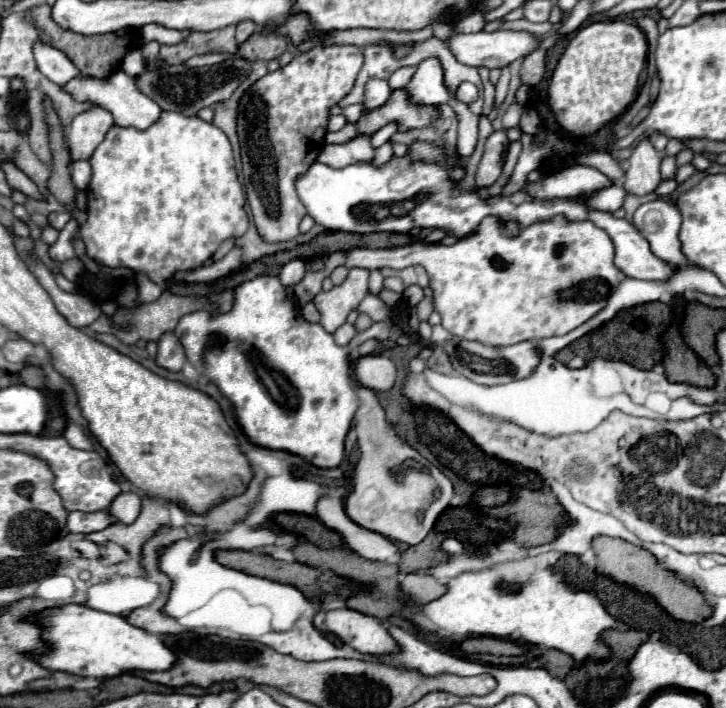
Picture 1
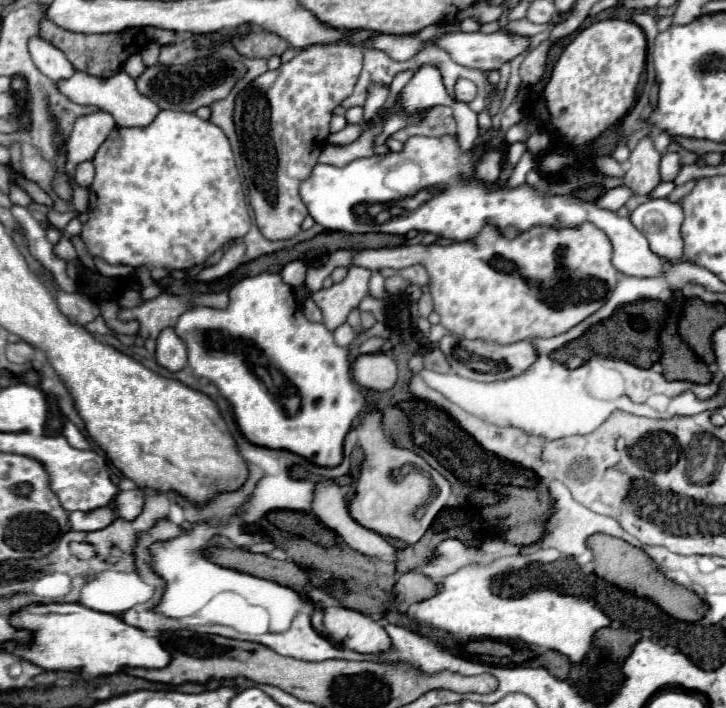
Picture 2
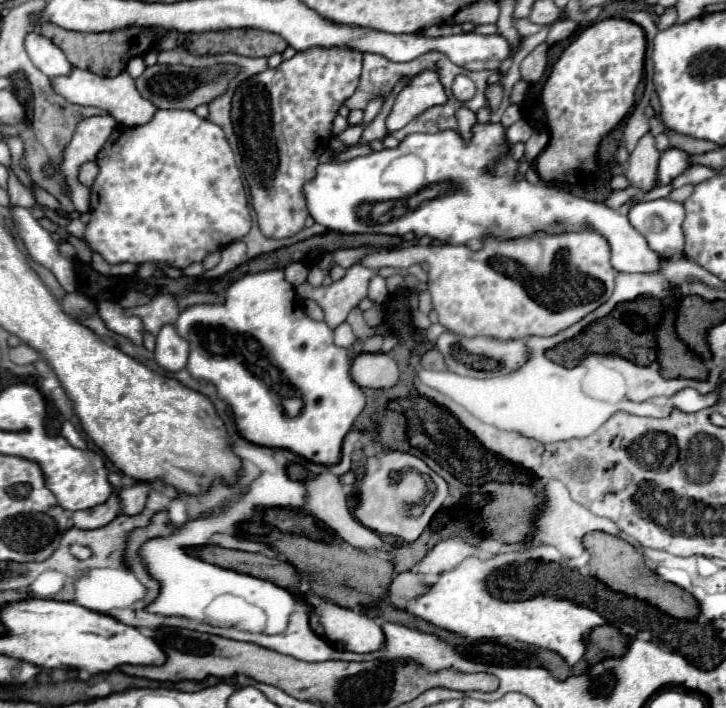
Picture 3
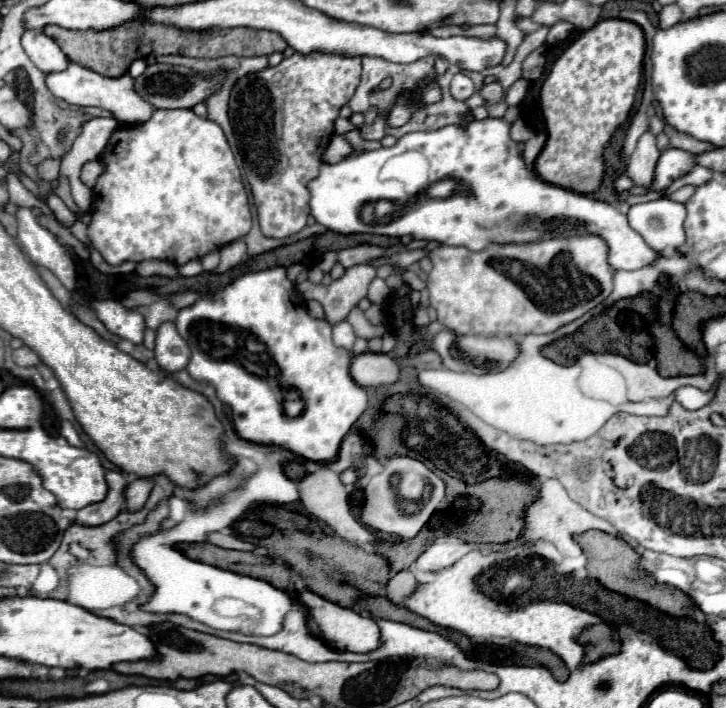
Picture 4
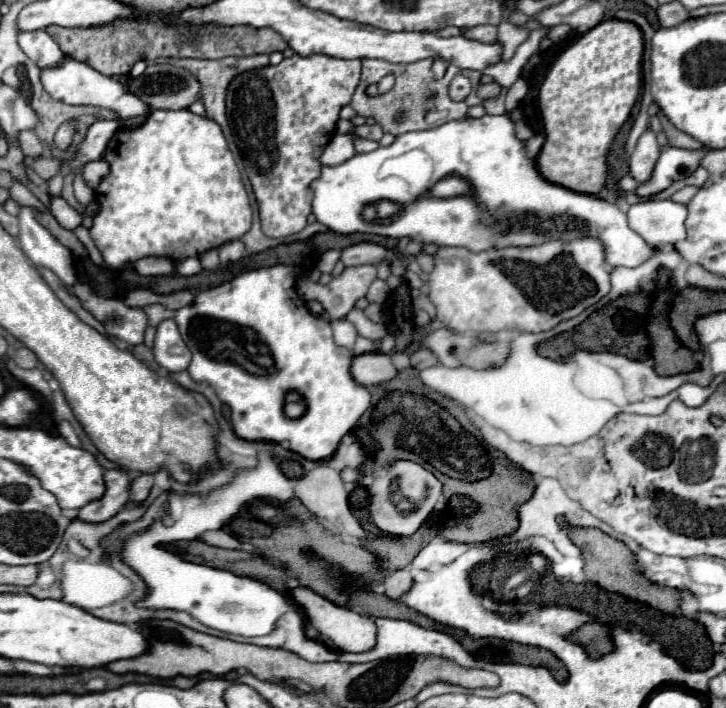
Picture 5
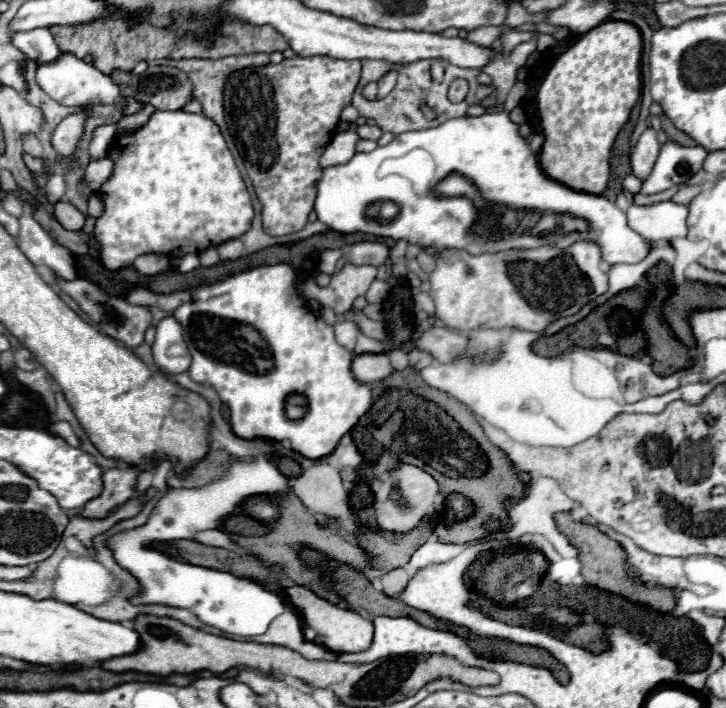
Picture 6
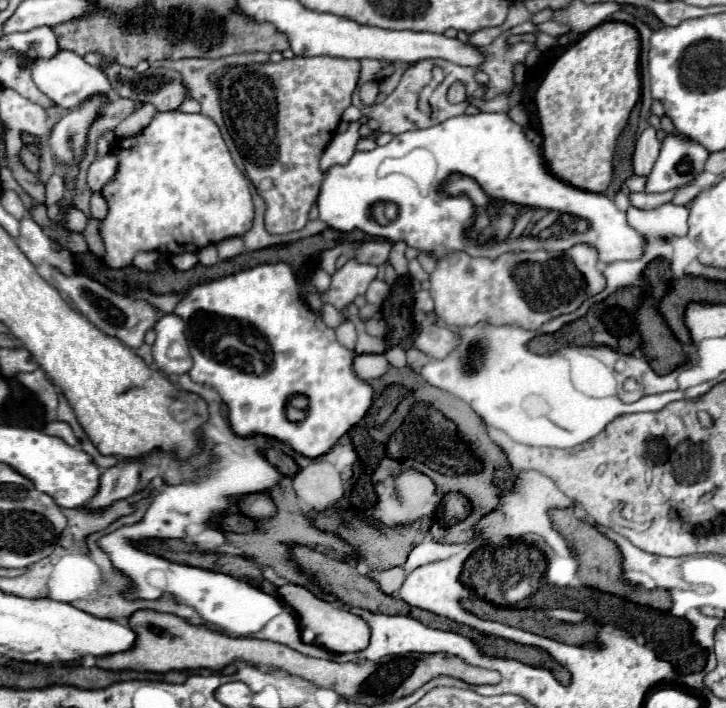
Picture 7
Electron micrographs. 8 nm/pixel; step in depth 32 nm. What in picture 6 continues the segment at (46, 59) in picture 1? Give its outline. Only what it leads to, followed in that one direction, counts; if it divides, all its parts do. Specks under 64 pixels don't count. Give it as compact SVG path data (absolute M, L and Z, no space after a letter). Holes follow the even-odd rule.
M36 28L30 32L16 32L14 44L36 64L50 64L60 58L60 48L46 28Z

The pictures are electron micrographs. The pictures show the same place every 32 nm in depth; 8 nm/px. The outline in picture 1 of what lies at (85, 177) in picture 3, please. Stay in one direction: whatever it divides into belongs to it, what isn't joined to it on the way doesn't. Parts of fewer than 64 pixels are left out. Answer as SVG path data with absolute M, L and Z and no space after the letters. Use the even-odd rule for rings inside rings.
M74 160L70 164L70 176L72 176L72 184L78 188L78 190L86 190L88 186L88 180L92 176L92 168L88 164L88 160Z

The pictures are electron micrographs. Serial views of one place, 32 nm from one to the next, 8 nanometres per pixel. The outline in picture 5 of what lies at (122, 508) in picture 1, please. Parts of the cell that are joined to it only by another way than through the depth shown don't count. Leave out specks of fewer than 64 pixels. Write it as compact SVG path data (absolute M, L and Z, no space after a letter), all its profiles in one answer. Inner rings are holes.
M140 474L130 486L130 504L134 504L134 506L142 504L148 498L152 486L154 486L154 476L152 474Z

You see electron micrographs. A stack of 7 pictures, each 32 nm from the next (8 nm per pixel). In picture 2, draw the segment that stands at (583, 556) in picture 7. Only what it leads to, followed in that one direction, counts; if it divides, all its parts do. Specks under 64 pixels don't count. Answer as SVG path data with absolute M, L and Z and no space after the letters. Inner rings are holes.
M606 534L590 536L588 546L594 552L594 572L600 578L612 582L614 586L618 586L622 590L630 590L638 596L654 600L664 612L668 612L670 616L674 616L678 620L700 622L704 618L704 614L708 610L704 600L696 592L692 592L692 590L684 588L682 584L666 578L656 566L652 566L652 558L642 548L636 548L636 546L632 546L620 538L612 538Z

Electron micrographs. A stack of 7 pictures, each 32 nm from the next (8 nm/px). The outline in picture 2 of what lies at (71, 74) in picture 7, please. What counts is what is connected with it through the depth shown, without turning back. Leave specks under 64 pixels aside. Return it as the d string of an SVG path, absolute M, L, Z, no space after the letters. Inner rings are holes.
M120 70L118 74L110 76L110 78L96 78L96 76L88 76L84 72L76 72L72 78L62 80L58 84L58 90L62 94L66 94L72 102L76 104L92 104L98 106L100 110L106 110L114 116L118 126L136 126L136 128L146 128L148 124L152 124L152 120L158 116L160 108L156 102L152 102L148 96L140 94L136 90L134 80Z

